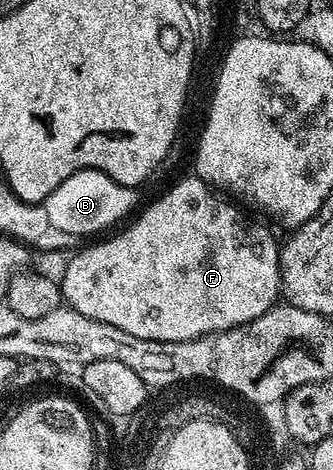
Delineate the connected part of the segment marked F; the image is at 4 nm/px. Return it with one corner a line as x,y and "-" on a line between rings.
189,175
178,181
163,197
158,197
123,233
110,237
107,241
98,241
87,249
82,249
66,265
60,276
62,300
67,306
88,319
100,319
100,323
112,323
112,327
120,327
120,331
128,331
128,335
136,335
136,339
152,339
153,341
191,341
209,333
228,331
232,327
240,327
268,311
279,300
282,288
282,272
278,262
280,241
277,241
262,225
253,225
237,204
223,199
211,186
201,181
196,175

